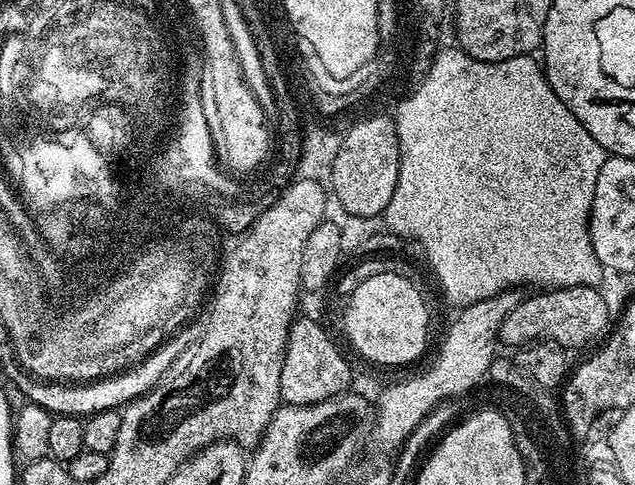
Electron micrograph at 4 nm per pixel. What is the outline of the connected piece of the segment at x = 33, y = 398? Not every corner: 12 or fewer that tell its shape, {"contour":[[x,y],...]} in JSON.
{"contour":[[159,346],[140,370],[114,384],[69,390],[29,374],[19,387],[28,403],[52,415],[86,416],[144,395],[184,347]]}

